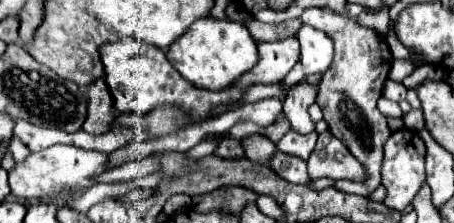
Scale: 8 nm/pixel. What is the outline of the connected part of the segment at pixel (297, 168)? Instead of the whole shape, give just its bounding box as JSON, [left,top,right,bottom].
[271,150,311,184]

